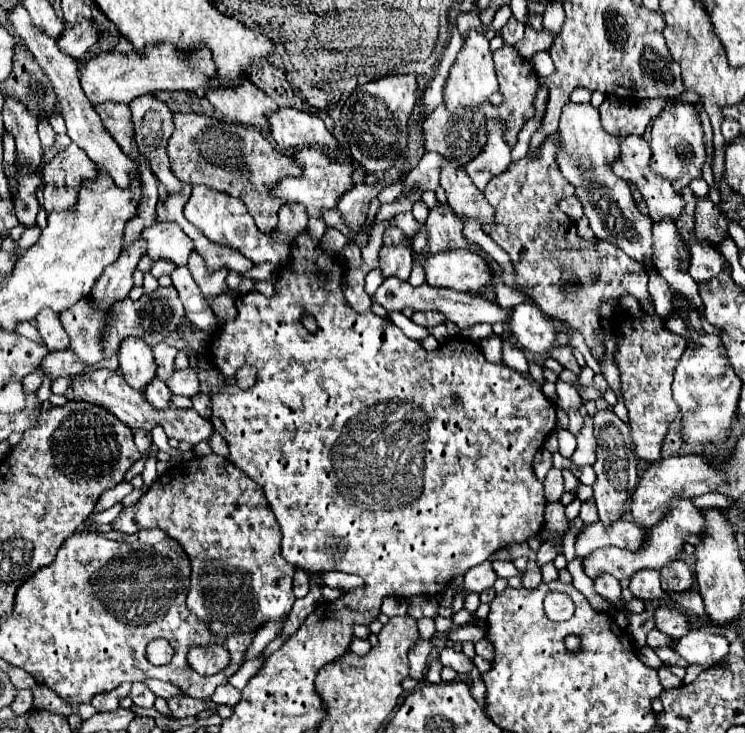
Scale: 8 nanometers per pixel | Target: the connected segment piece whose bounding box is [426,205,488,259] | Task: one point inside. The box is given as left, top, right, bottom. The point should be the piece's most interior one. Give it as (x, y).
(444, 229)

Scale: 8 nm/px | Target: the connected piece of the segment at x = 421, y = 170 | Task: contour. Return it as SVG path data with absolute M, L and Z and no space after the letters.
M426 153L420 163L408 173L406 181L404 181L404 189L402 191L412 191L416 187L420 189L428 189L430 191L435 191L440 185L440 165L442 165L442 157L438 153Z

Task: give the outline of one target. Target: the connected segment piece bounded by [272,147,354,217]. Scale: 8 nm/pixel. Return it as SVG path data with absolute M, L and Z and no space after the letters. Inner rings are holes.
M304 147L302 151L296 153L296 161L304 165L304 177L286 177L284 181L280 181L280 185L276 185L276 189L272 189L272 195L280 197L284 203L292 203L292 201L302 203L310 217L322 217L324 209L336 207L338 199L354 185L352 165L338 163L330 155L326 155L322 149Z

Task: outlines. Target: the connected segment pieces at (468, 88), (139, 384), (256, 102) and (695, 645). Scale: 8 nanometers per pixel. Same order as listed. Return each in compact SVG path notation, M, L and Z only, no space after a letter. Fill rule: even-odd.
M470 29L466 39L464 39L464 45L450 69L450 75L446 79L446 87L444 87L444 105L448 109L456 109L458 105L480 105L480 103L486 103L488 97L492 93L498 91L498 79L496 79L496 73L494 73L494 63L492 63L492 53L490 53L490 47L488 47L488 39Z
M128 337L120 343L118 361L122 377L134 389L144 391L146 385L156 377L156 361L152 349L138 337Z
M250 81L236 87L216 87L206 91L206 99L230 121L268 131L266 113L278 105Z
M692 629L680 641L674 641L674 651L690 665L712 665L728 655L728 639L720 633Z

